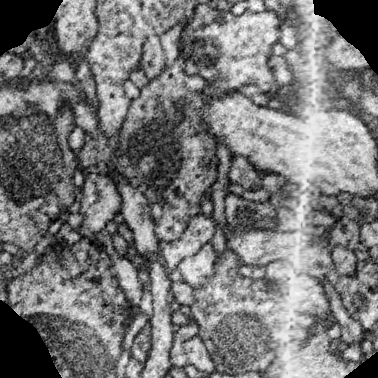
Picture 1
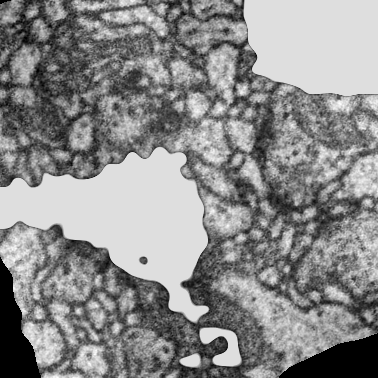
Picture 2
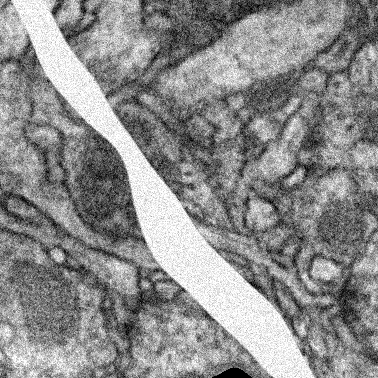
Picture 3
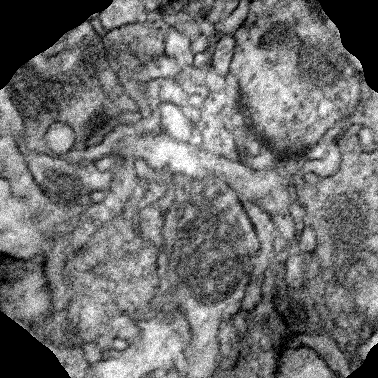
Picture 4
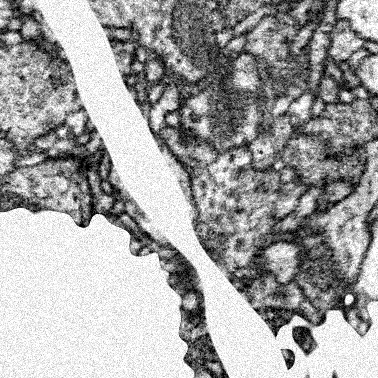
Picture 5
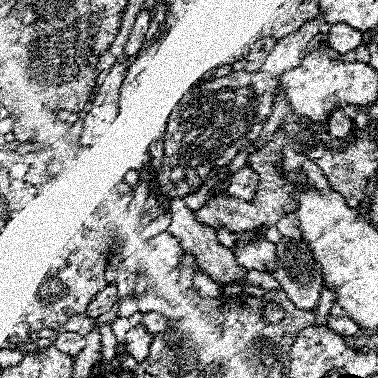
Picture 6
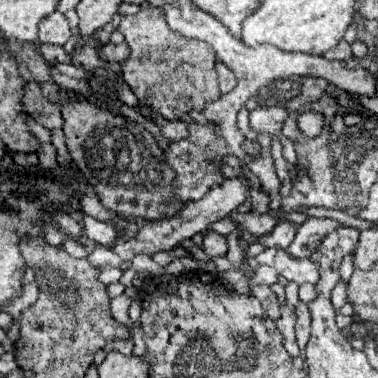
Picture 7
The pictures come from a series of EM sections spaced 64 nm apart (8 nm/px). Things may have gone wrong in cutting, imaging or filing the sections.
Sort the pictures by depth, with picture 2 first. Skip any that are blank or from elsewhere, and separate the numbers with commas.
2, 5, 7, 4, 6, 3, 1

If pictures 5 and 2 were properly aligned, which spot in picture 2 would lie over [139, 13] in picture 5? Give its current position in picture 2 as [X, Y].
[298, 332]

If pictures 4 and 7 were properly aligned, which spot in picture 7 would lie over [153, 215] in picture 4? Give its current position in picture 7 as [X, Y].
[193, 145]

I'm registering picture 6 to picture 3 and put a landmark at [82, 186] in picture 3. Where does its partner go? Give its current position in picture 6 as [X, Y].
[203, 97]

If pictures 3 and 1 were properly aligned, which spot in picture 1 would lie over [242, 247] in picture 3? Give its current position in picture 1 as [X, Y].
[158, 272]

